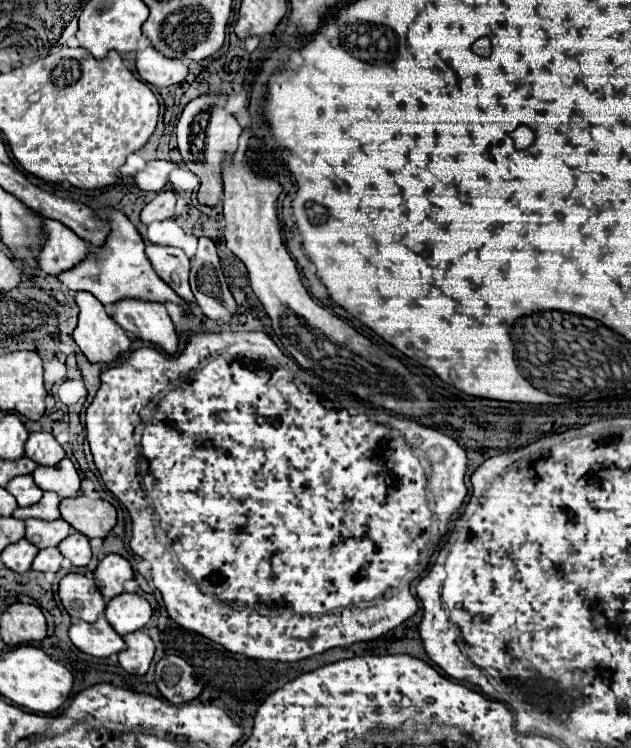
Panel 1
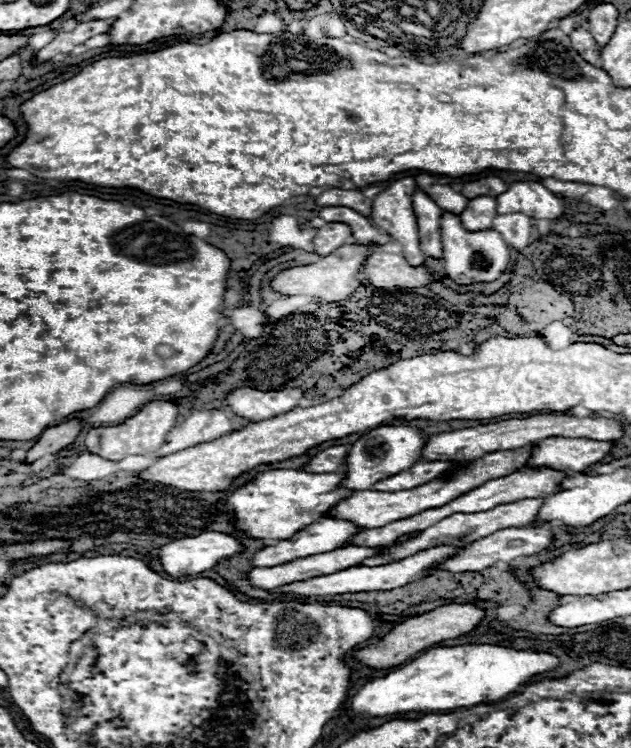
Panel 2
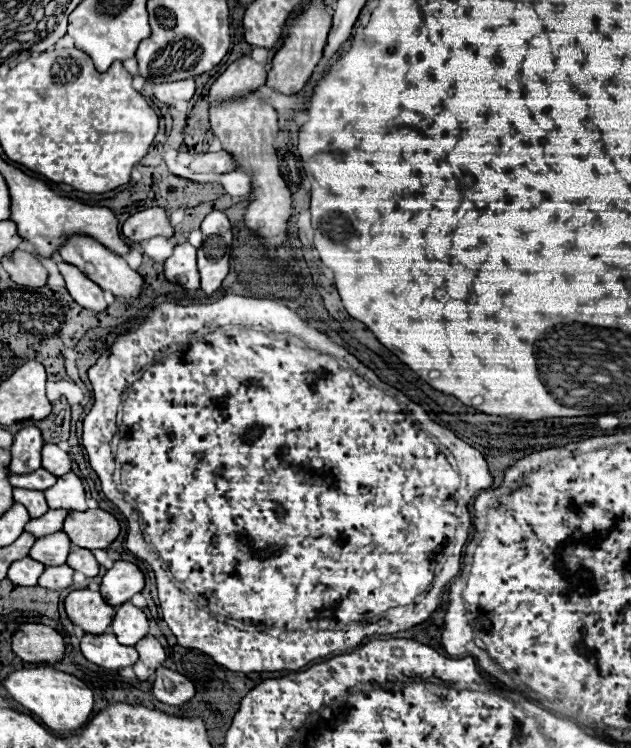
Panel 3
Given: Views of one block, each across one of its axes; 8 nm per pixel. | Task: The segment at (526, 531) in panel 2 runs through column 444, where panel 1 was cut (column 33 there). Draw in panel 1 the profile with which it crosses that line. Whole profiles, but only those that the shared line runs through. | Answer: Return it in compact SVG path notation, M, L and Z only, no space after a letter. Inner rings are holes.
M42 548L32 562L32 570L44 572L44 574L54 574L60 570L60 562L62 562L62 556L60 556L58 548Z

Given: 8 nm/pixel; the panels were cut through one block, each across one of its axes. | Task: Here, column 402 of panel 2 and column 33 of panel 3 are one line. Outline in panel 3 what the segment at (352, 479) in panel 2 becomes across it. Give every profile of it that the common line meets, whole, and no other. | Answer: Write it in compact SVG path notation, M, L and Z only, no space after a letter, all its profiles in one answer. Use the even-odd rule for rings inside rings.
M26 426L14 434L14 444L10 448L12 462L10 472L12 474L28 474L40 468L40 452L42 452L44 440L36 426Z

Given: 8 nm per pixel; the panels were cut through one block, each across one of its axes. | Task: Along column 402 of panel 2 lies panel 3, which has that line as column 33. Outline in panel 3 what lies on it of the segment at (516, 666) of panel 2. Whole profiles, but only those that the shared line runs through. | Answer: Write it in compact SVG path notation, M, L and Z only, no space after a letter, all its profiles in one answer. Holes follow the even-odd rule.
M46 664L34 668L22 668L8 674L8 678L4 680L4 688L16 702L20 702L24 708L34 712L52 730L68 732L82 728L88 722L94 706L92 690L82 680Z

